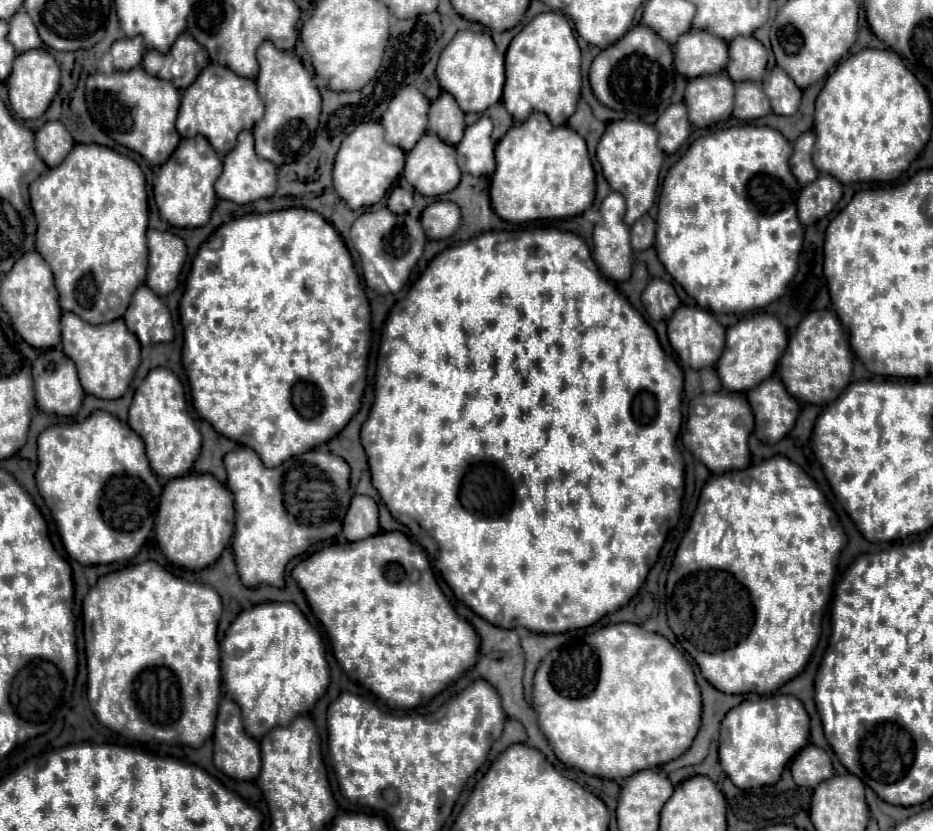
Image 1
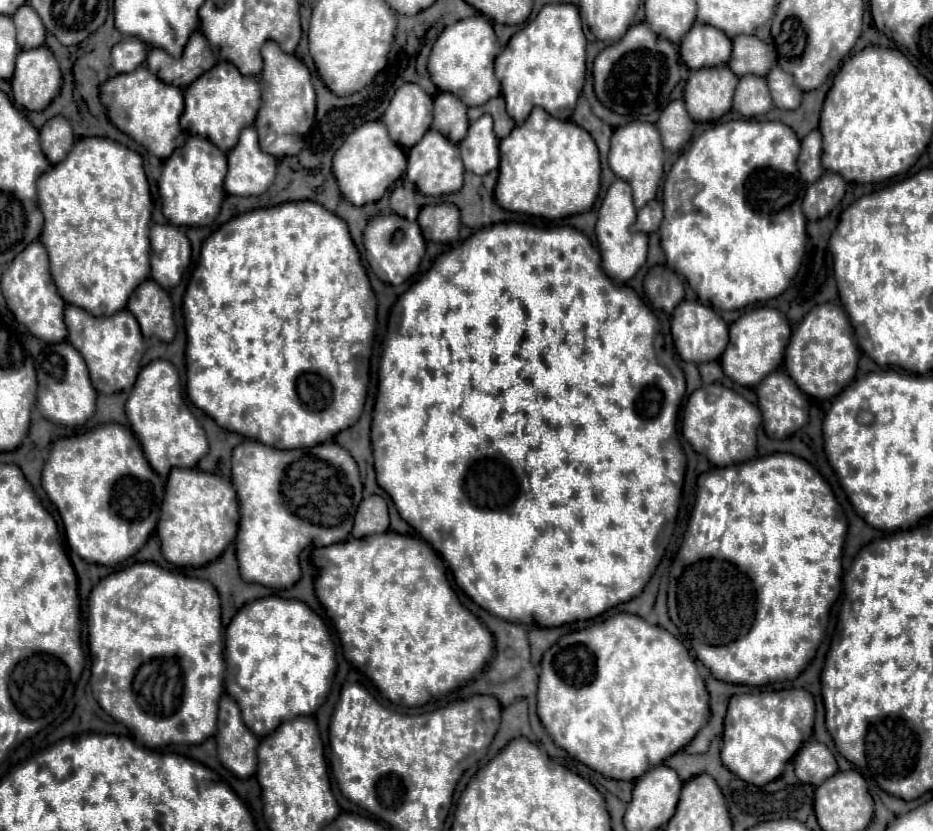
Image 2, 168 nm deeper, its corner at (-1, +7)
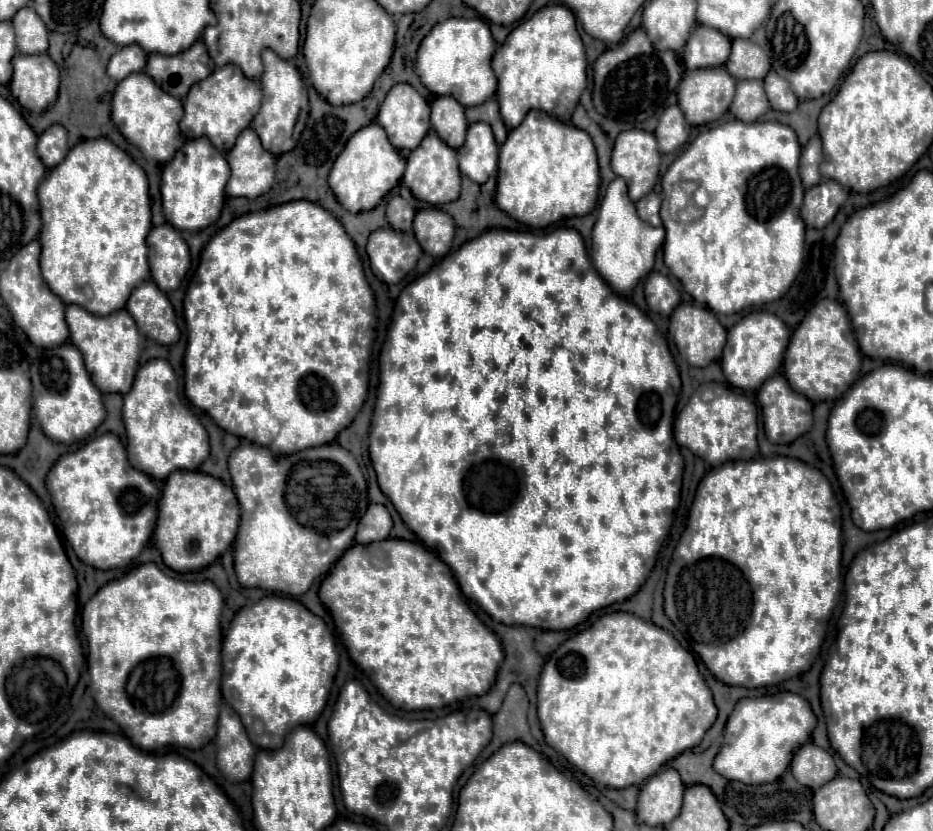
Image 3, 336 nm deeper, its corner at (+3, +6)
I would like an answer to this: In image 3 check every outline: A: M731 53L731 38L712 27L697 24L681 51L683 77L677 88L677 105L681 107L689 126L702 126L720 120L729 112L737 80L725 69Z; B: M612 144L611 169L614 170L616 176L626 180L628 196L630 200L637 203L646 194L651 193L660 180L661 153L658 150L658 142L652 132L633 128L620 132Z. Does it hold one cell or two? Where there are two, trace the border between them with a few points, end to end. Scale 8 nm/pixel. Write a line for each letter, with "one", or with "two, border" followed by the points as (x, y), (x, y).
A: two, border (724, 66), (704, 67), (684, 70)
B: one

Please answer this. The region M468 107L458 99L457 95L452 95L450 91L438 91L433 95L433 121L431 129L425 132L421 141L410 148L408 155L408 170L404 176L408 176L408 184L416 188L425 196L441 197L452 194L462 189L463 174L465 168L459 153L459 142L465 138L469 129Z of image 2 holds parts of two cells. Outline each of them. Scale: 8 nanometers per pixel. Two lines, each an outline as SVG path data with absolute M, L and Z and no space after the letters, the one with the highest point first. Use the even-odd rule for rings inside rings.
M450 91L433 95L433 121L431 129L443 134L450 142L459 145L469 129L468 107Z
M429 129L425 132L421 141L417 145L407 151L408 155L408 170L404 176L408 176L408 184L416 188L425 196L441 197L443 195L452 194L457 190L462 189L463 174L465 168L461 160L461 153L459 153L459 145L450 142L443 134L438 133L437 130Z

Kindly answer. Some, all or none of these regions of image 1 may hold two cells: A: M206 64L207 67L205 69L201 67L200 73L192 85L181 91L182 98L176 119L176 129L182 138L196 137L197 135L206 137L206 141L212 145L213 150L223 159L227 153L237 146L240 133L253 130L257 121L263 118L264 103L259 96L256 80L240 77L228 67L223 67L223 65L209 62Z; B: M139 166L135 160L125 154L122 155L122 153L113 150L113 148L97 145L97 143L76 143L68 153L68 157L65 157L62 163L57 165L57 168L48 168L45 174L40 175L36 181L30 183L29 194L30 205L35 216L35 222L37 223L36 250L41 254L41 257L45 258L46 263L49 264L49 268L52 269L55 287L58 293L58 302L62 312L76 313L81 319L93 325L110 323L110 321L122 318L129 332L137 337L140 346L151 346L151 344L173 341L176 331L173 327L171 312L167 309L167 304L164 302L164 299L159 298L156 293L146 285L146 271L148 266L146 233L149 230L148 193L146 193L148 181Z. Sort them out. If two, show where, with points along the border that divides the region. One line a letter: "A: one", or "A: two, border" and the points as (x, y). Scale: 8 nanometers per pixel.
A: one
B: two, border (145, 284), (142, 283), (129, 297), (129, 302), (122, 318)

